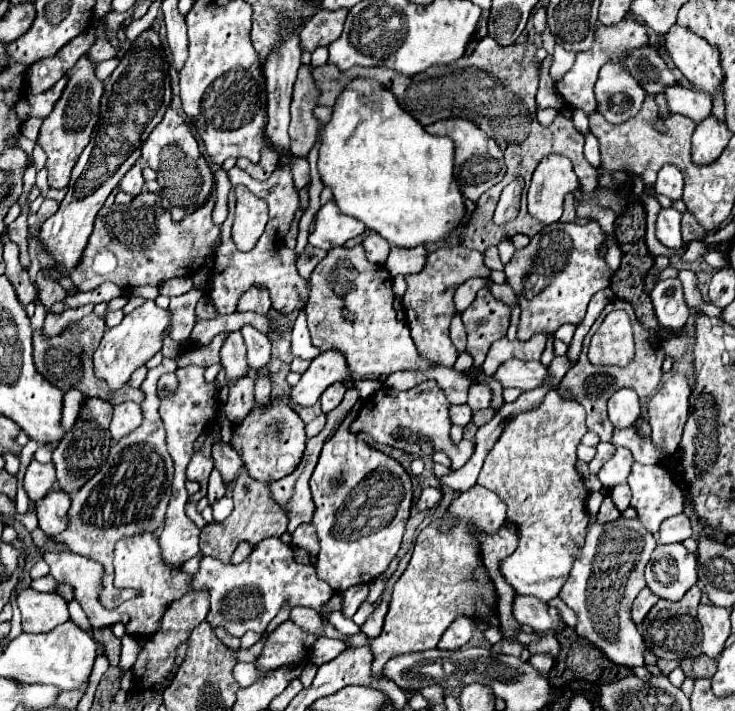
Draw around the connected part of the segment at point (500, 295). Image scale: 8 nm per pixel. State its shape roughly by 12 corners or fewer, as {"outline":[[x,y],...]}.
{"outline":[[508,283],[494,285],[490,291],[496,299],[516,307],[516,295]]}

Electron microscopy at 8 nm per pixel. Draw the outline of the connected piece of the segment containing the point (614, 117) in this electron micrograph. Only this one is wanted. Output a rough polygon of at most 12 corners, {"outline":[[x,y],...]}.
{"outline":[[600,69],[594,93],[610,123],[632,119],[646,99],[628,69]]}

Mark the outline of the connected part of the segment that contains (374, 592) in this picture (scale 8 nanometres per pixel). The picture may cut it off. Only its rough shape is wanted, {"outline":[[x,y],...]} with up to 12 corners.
{"outline":[[384,575],[370,583],[368,601],[374,603],[386,587]]}

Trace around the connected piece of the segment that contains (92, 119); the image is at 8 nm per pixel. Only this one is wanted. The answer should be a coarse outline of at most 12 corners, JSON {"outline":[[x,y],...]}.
{"outline":[[88,55],[64,75],[42,123],[52,189],[68,185],[98,123],[106,83]]}

